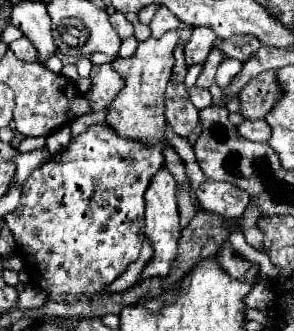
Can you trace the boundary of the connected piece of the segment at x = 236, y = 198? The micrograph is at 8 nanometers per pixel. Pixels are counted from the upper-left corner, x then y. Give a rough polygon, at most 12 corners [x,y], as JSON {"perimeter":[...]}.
{"perimeter":[[212,179],[200,183],[202,209],[240,217],[250,201],[244,189]]}

